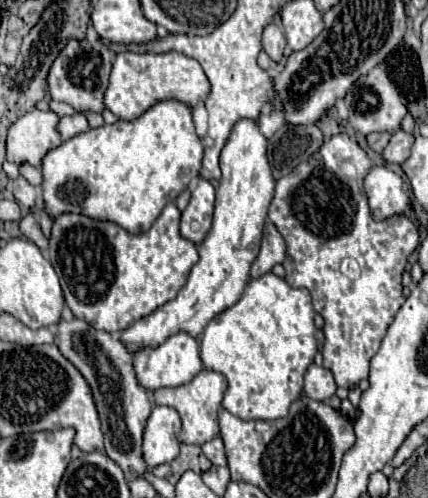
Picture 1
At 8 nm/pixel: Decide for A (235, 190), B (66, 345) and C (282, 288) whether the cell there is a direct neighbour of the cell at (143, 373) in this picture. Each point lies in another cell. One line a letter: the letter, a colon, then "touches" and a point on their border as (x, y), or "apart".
A: touches (166, 339)
B: touches (136, 377)
C: touches (199, 353)

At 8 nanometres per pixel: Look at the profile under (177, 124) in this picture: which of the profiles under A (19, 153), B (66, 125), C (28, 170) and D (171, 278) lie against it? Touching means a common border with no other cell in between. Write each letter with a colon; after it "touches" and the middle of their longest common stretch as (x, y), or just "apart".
A: touches (48, 151)
B: touches (78, 134)
C: touches (41, 176)
D: touches (114, 222)

